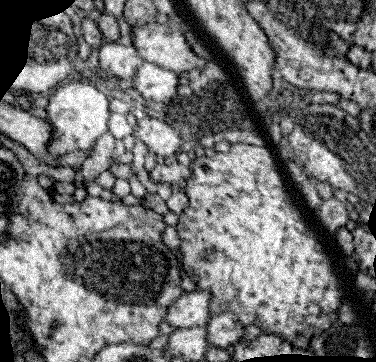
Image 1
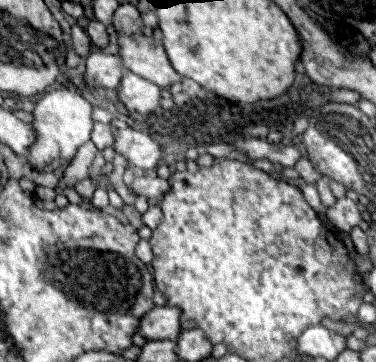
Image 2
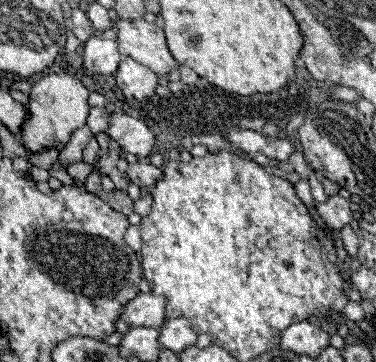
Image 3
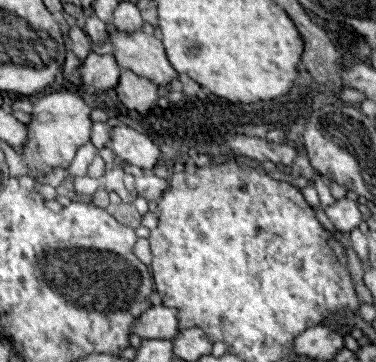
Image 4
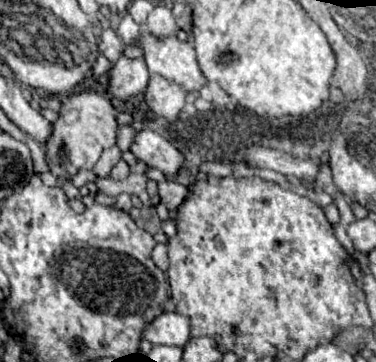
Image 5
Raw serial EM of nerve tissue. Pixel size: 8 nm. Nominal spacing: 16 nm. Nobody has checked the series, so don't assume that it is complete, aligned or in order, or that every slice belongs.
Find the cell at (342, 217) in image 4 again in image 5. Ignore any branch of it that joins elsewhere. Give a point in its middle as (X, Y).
(365, 234)

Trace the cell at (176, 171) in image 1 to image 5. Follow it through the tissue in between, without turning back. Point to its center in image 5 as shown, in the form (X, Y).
(172, 195)

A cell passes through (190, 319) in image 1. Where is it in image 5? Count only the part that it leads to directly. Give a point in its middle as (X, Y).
(172, 329)

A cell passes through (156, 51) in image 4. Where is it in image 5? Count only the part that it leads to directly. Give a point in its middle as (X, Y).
(167, 57)

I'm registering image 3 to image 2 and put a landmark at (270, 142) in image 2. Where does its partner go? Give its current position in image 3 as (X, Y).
(265, 136)

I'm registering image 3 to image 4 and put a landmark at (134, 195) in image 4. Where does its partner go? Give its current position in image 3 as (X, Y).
(127, 181)

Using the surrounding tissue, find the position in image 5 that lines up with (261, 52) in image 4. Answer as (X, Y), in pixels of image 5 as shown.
(293, 67)

